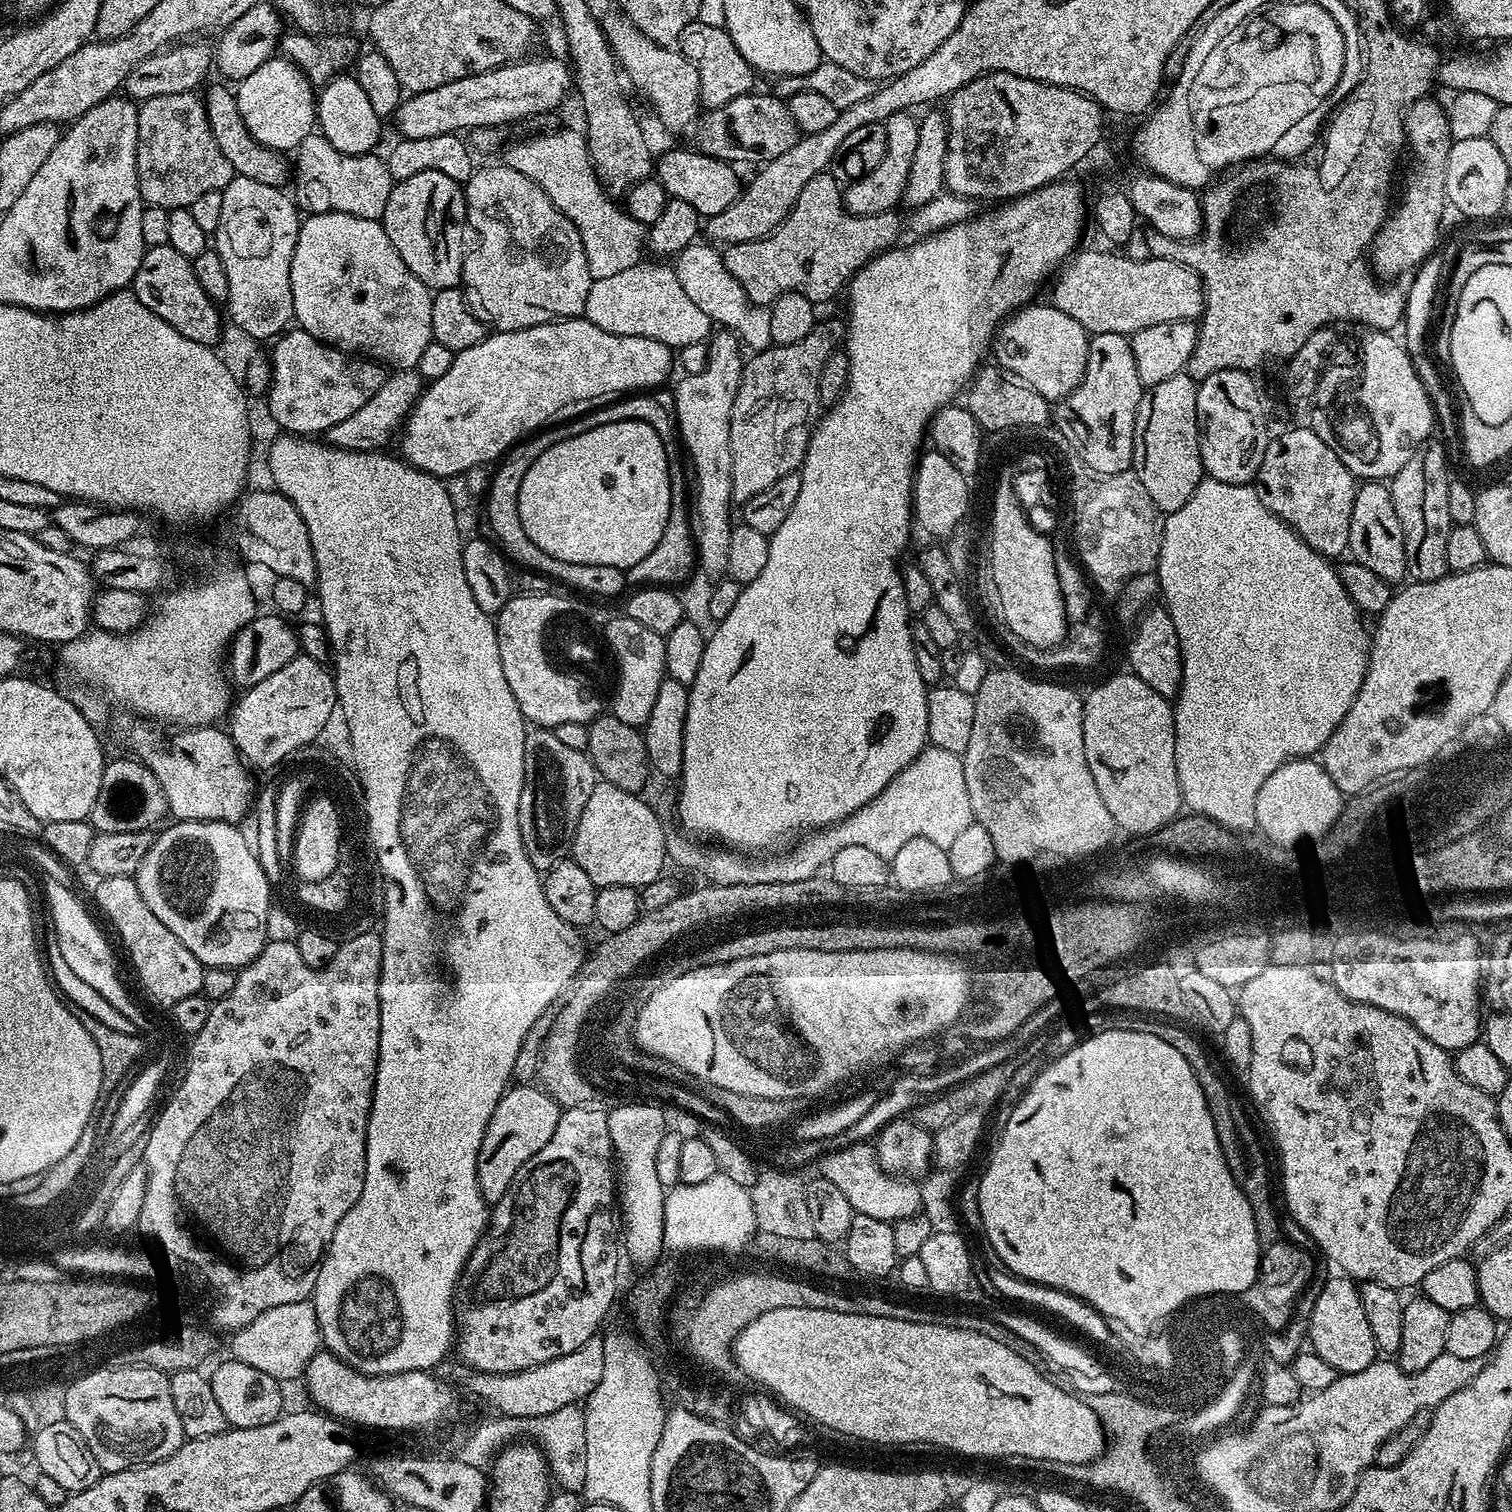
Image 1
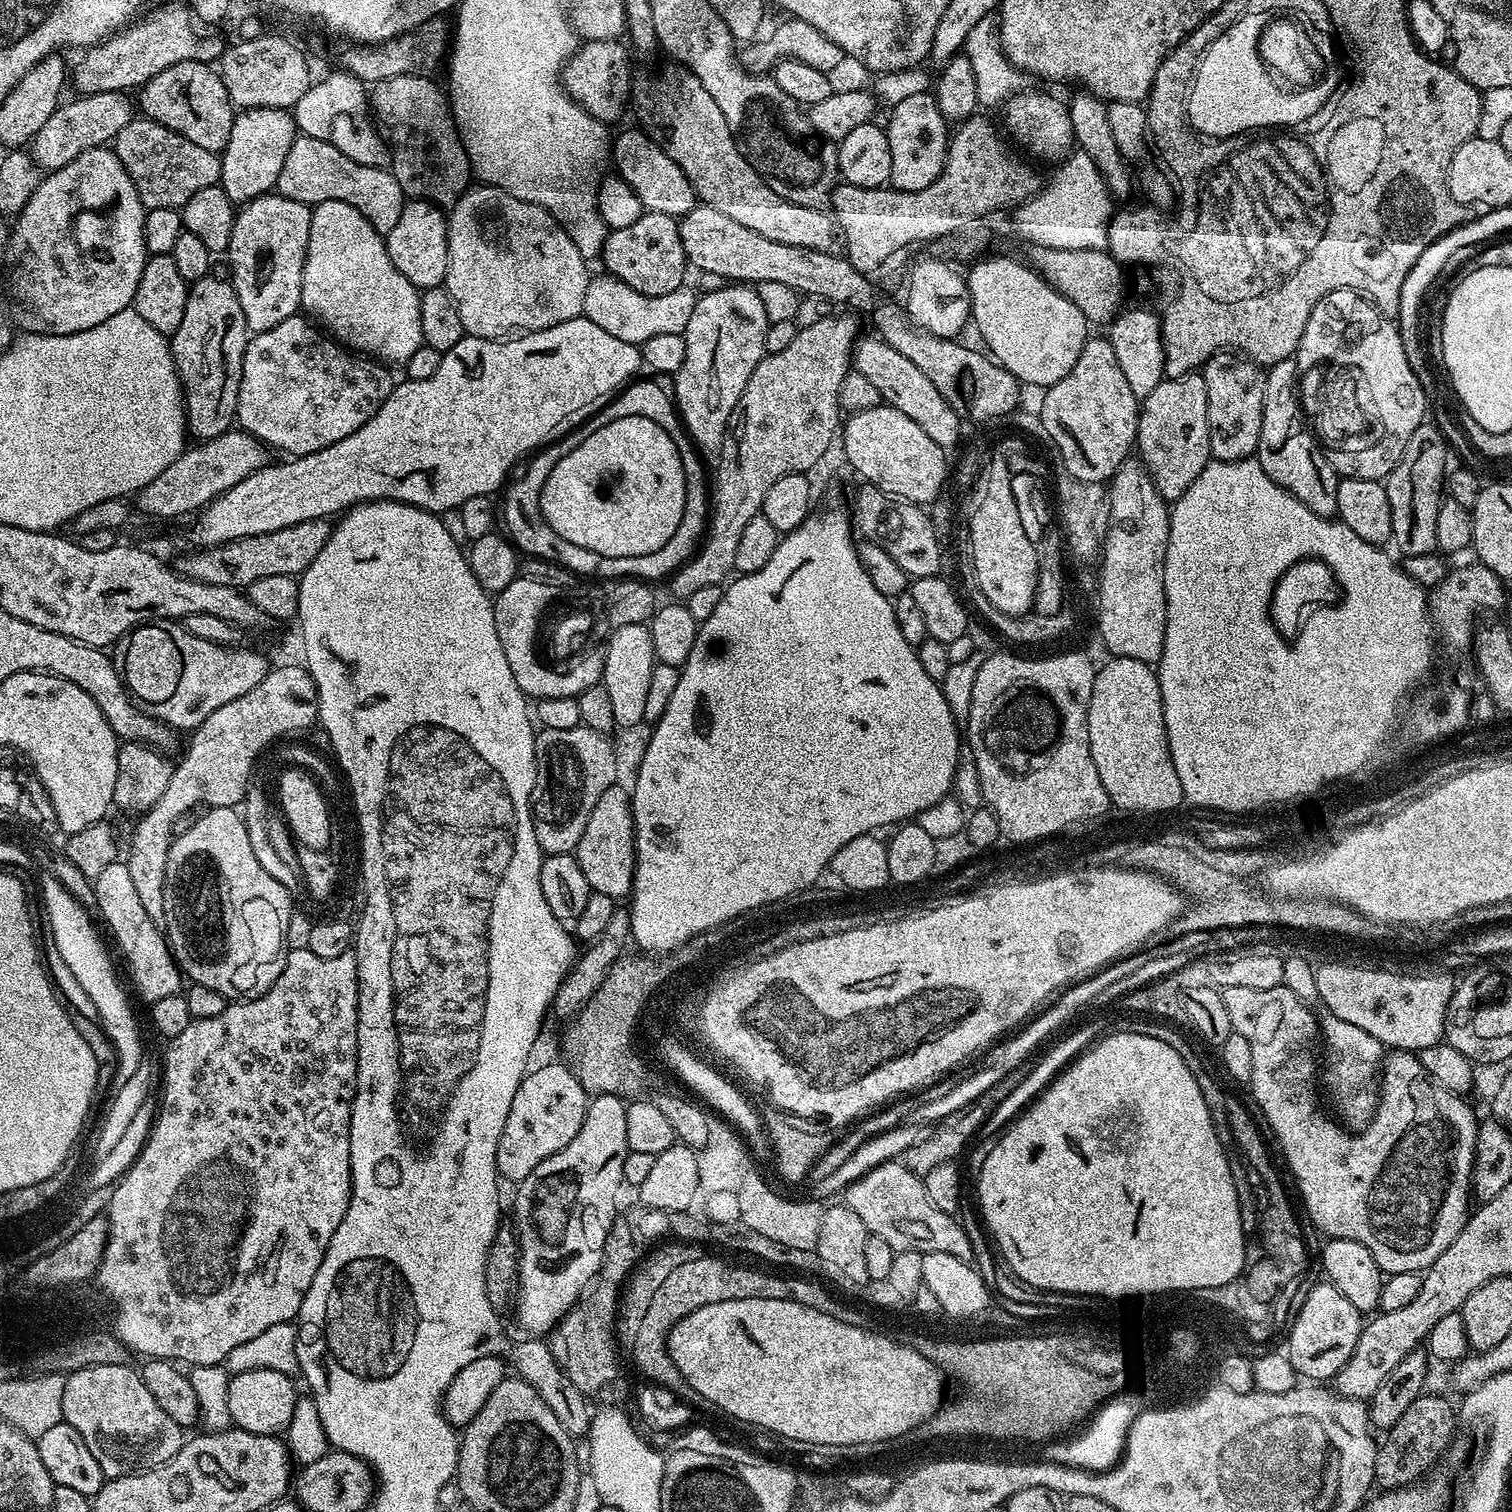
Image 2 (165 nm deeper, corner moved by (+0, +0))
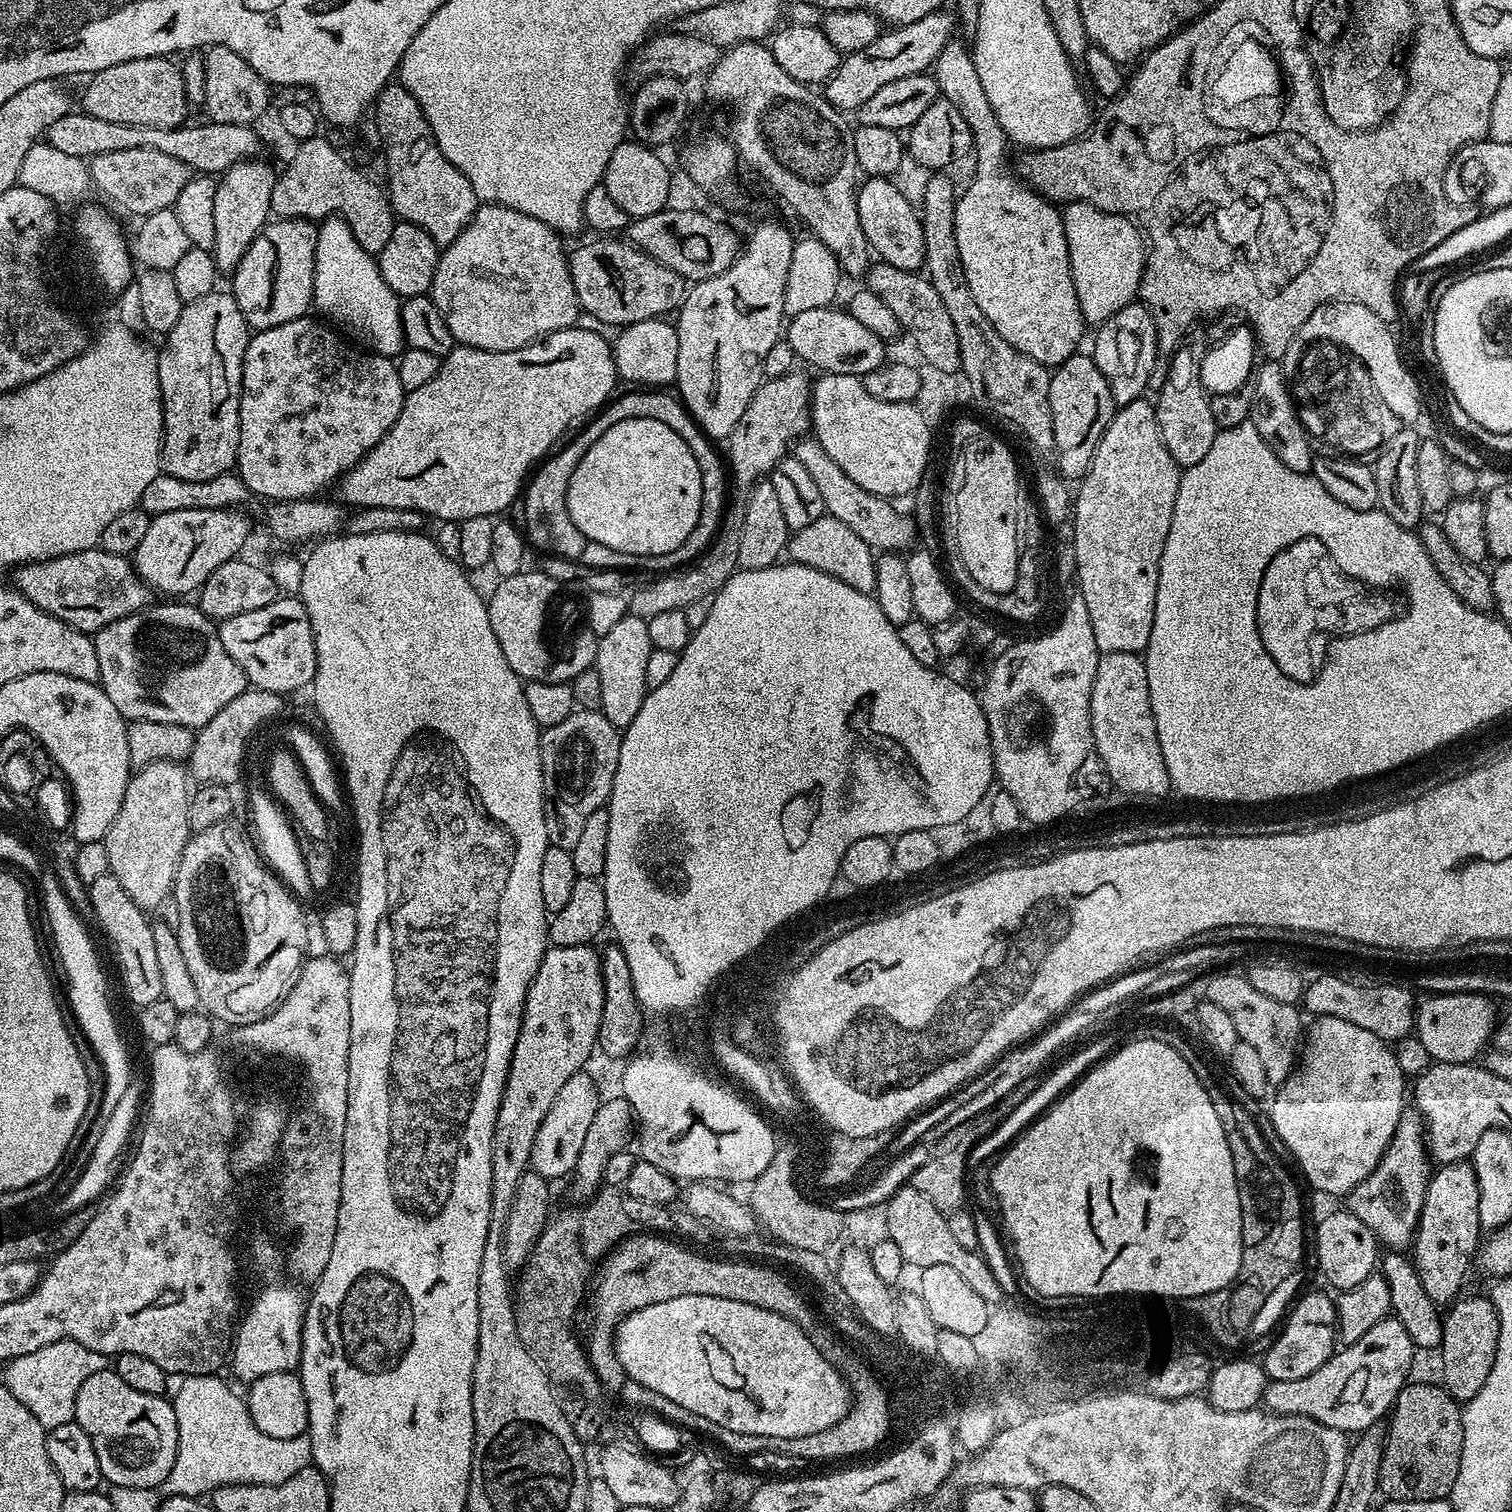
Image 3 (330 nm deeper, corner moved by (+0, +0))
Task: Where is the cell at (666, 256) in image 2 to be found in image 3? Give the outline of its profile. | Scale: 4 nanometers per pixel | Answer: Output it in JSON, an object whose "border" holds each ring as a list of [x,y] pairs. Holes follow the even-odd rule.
{"border":[[[592,239],[596,240],[571,249],[568,258],[570,278],[583,311],[602,322],[623,326],[667,317],[683,304],[686,281],[670,270],[670,266],[662,266],[662,262],[650,258],[641,248],[629,244],[627,239]]]}

